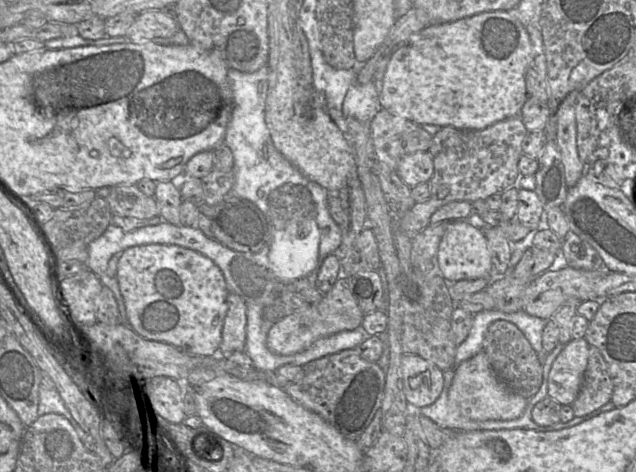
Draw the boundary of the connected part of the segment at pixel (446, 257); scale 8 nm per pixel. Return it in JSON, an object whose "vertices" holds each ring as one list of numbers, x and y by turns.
{"vertices":[[459,220,447,223,435,259,440,275,448,283,490,277,493,279,493,264,487,240,483,229,474,221]]}

